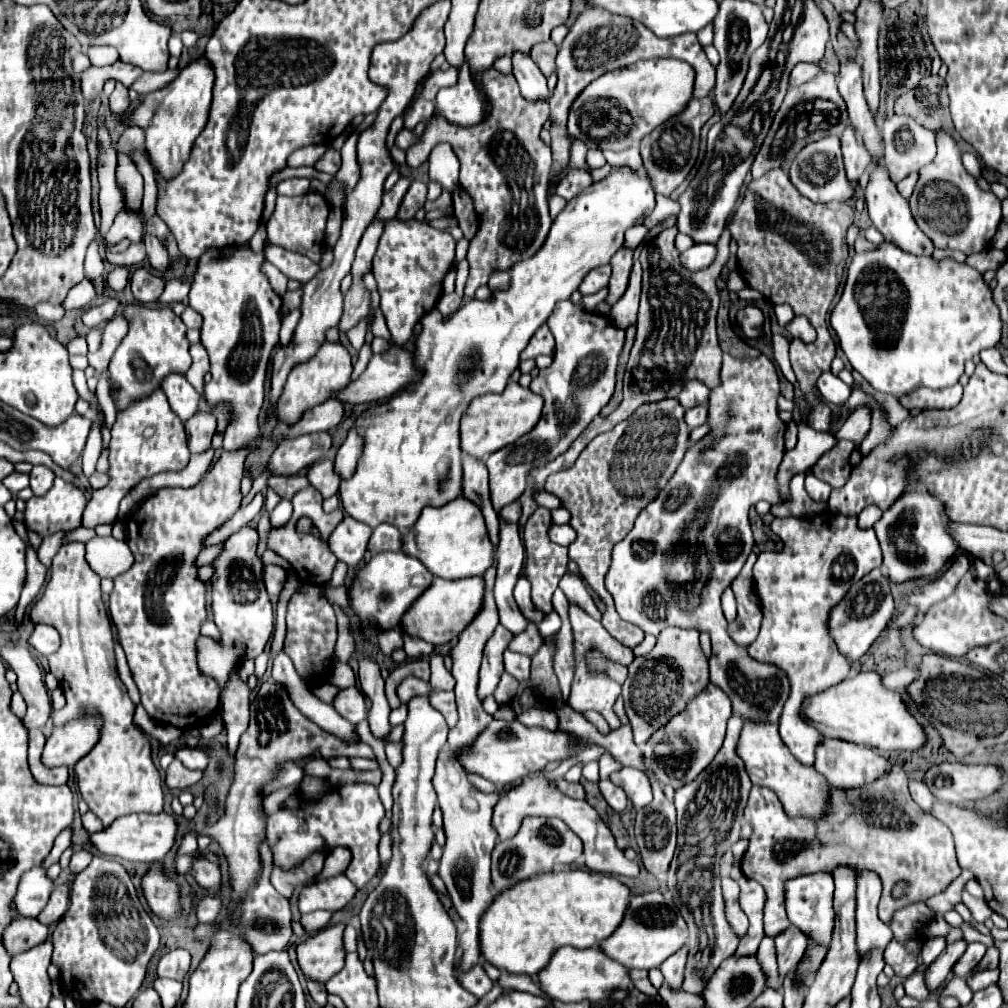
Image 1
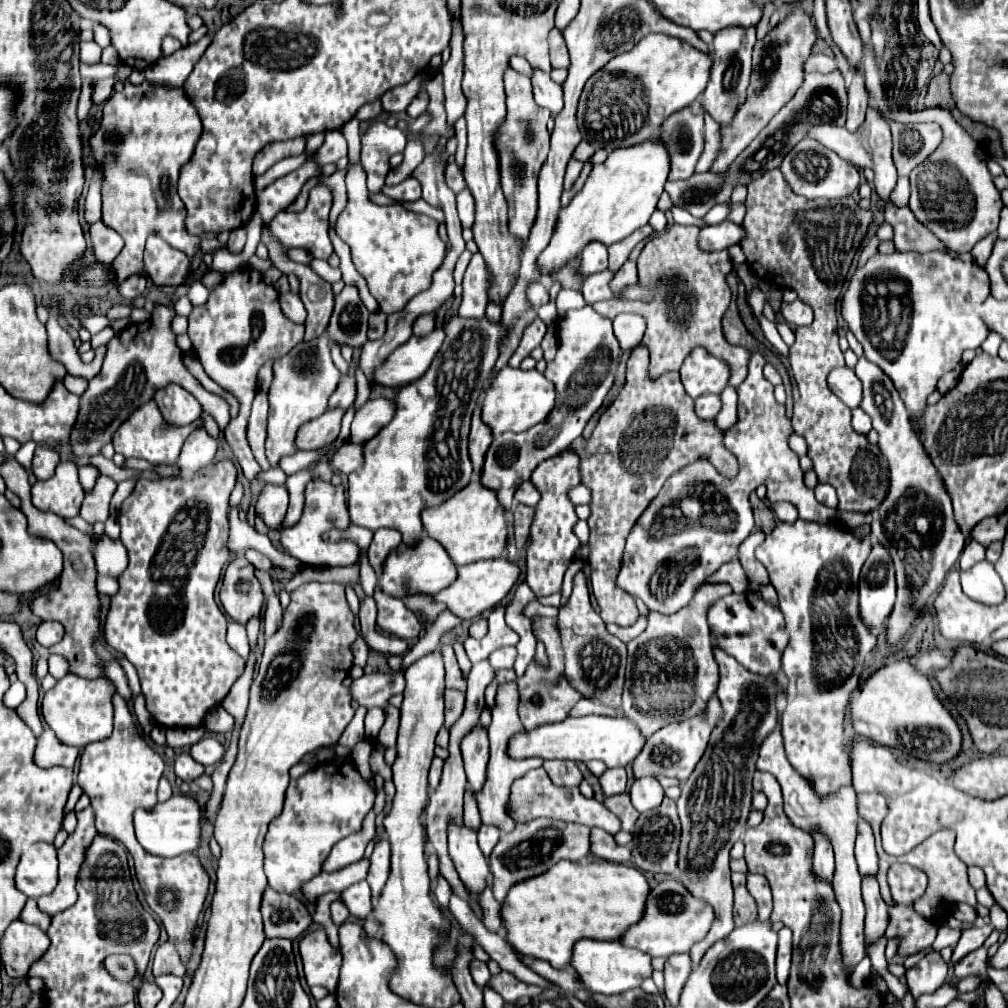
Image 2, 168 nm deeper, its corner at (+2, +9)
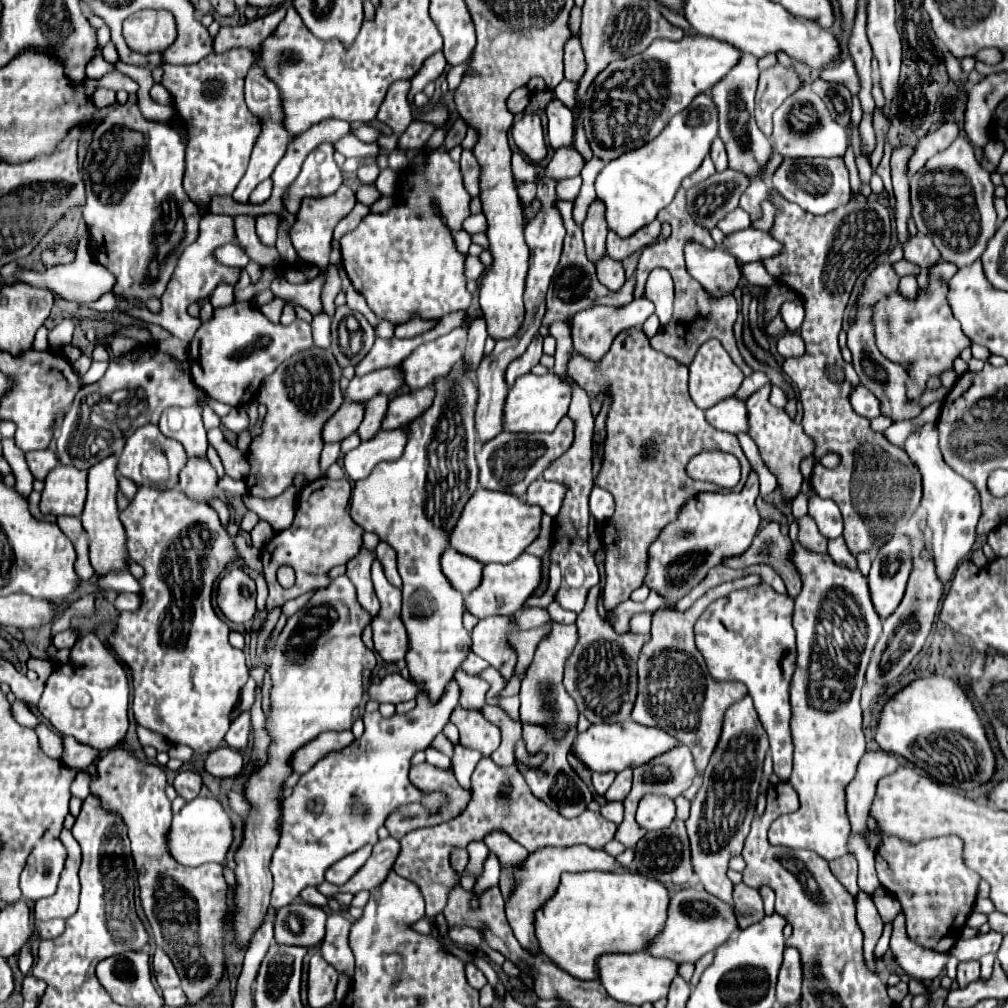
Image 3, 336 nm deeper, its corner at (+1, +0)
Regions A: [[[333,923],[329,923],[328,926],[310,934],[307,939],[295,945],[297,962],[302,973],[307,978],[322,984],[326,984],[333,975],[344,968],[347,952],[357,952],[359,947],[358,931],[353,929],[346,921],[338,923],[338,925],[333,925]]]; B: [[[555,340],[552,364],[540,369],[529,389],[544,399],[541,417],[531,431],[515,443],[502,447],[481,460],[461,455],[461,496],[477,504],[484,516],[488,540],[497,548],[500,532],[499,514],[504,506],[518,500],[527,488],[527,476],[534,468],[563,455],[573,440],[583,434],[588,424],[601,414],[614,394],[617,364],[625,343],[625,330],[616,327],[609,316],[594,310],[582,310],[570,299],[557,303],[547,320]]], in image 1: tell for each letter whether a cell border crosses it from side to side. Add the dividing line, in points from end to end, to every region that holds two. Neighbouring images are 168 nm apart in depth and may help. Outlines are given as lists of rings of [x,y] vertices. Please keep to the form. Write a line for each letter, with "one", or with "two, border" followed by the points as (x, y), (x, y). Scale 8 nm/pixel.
A: two, border (347, 923), (343, 930), (342, 938), (343, 946), (347, 951)
B: two, border (485, 460), (484, 463), (488, 473), (489, 499), (497, 512)

